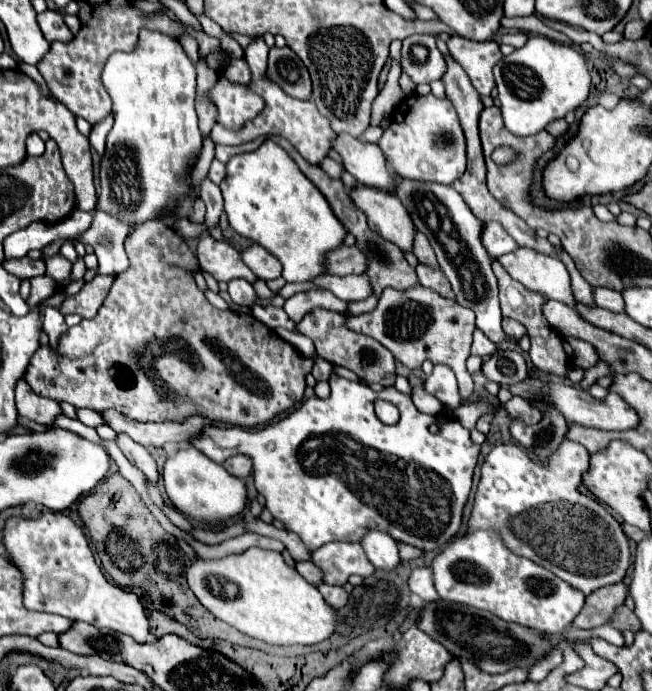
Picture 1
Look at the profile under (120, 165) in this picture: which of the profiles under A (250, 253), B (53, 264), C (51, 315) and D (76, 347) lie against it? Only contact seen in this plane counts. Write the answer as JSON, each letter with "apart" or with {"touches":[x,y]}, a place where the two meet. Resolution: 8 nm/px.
{"A":"apart","B":"apart","C":"apart","D":{"touches":[147,220]}}

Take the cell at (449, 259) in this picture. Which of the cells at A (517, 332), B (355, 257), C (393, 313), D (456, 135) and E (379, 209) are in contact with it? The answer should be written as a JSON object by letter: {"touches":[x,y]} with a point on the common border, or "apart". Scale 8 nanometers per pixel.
{"A":{"touches":[504,331]},"B":"apart","C":{"touches":[469,309]},"D":{"touches":[424,181]},"E":{"touches":[406,210]}}

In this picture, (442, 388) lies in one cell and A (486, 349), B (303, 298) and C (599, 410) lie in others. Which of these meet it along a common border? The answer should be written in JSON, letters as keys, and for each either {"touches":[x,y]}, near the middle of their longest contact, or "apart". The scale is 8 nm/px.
{"A":"apart","B":"apart","C":"apart"}

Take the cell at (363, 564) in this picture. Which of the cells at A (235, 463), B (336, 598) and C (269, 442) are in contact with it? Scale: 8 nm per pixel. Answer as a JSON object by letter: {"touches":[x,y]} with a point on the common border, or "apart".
{"A":"apart","B":{"touches":[332,584]},"C":{"touches":[334,541]}}

